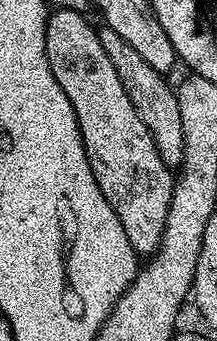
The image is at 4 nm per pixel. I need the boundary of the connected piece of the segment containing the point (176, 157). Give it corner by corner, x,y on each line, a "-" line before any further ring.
102,26
99,34
103,53
111,57
111,65
115,65
115,73
119,73
119,81
123,81
127,97
131,97
131,105
135,105
135,113
139,113
139,121
147,125
147,133
151,133
151,141
155,141
159,157
163,157
163,161
171,169
180,168
183,162
183,121
179,114
179,101
174,84
169,84
169,79
153,69
134,46
119,37
119,33

